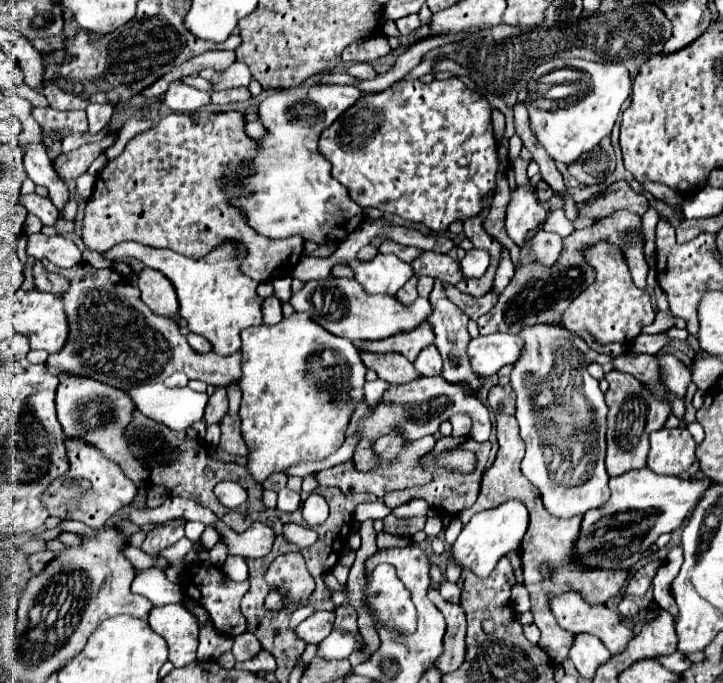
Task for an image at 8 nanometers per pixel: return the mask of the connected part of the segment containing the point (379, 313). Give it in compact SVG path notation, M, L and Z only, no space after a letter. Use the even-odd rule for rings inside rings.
M349 278L311 280L305 284L305 288L301 292L291 296L289 304L295 308L295 312L307 312L317 324L327 328L331 334L349 338L349 340L383 340L383 338L395 336L399 332L411 332L413 328L423 324L433 312L429 298L417 298L413 304L405 306L395 296L367 294L357 280L349 280ZM335 290L341 290L347 298L349 310L345 316L339 316L337 302L333 302L333 306L327 306L327 294L333 294ZM315 292L323 292L323 294L315 294Z

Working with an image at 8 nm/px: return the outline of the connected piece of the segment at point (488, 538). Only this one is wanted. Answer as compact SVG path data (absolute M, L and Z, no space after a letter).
M507 500L497 508L483 510L475 514L469 524L461 530L455 546L451 548L451 556L457 560L461 568L469 568L479 578L489 576L495 564L509 552L521 546L521 540L529 526L529 512L521 500Z

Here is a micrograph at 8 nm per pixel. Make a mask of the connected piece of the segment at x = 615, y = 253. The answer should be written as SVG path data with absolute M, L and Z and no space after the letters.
M597 242L583 248L583 258L595 270L595 284L579 294L563 314L563 326L567 330L589 330L597 342L621 342L631 344L643 330L643 326L655 320L651 296L647 290L639 290L627 268L627 262L619 248L609 242Z

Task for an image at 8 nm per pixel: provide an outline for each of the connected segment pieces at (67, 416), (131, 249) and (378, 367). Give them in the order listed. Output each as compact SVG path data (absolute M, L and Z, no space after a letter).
M51 368L49 372L59 378L55 404L57 404L57 418L63 426L65 438L67 440L79 438L79 440L85 440L87 444L99 448L103 452L103 456L107 456L109 460L113 460L115 464L121 466L125 476L129 480L133 480L135 486L143 486L143 482L149 480L149 468L145 468L141 464L141 460L129 452L131 442L125 436L125 428L131 422L133 410L135 410L131 396L125 390L119 390L109 384L101 384L87 376L69 374L69 372L55 370L55 368Z
M123 242L111 248L111 252L103 254L109 262L123 260L123 258L137 258L147 268L153 268L161 272L169 282L175 286L177 298L179 298L179 314L187 320L189 330L195 334L201 334L211 342L211 348L215 354L231 354L241 348L241 330L249 326L261 326L263 314L261 304L263 300L257 296L257 282L239 272L239 264L243 262L245 248L235 244L221 244L215 248L209 256L201 260L191 260L187 256L181 256L173 250L165 248L151 248L137 242Z
M363 354L361 358L367 368L375 370L377 376L389 384L403 384L403 382L413 382L421 378L421 374L415 370L415 366L399 354Z

